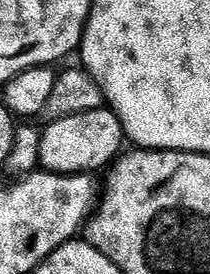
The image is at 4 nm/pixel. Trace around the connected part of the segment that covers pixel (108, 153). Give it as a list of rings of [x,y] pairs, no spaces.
[[[108,108],[83,112],[79,116],[67,116],[63,120],[49,122],[46,127],[41,130],[41,166],[50,174],[104,171],[117,161],[123,150],[121,142],[126,141],[121,121]]]

